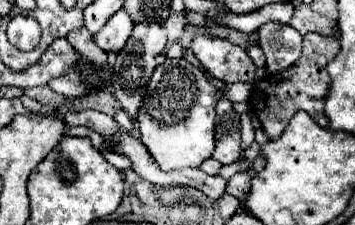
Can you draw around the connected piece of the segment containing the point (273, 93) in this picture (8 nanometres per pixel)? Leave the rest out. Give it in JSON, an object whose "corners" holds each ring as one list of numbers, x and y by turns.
{"corners":[[307,34,303,40,303,54,301,58,287,70,279,74,265,76,259,80,251,92,251,106,255,116,259,118,263,130,267,132,269,140,277,140,283,134,283,128,287,128,291,116,299,110,305,110,319,126,327,126,329,120,325,116,325,98,329,92,331,78,327,74,327,64,339,54,339,40,337,38,325,38,319,34]]}

